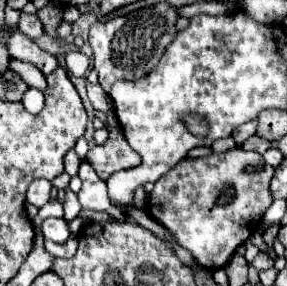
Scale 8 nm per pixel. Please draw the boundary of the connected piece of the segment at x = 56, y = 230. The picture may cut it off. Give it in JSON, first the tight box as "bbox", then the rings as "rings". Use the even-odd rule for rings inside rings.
{"bbox":[42,218,70,244],"rings":[[[46,218],[42,222],[42,232],[44,232],[46,240],[58,242],[58,244],[64,244],[68,240],[68,236],[70,236],[68,222],[64,218]]]}

